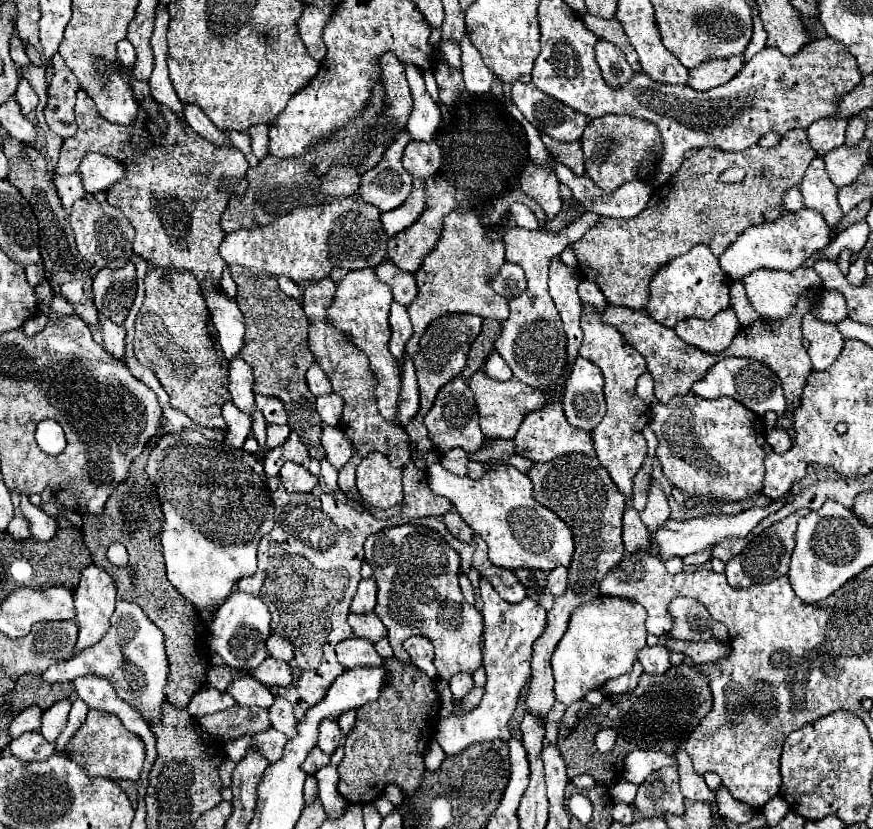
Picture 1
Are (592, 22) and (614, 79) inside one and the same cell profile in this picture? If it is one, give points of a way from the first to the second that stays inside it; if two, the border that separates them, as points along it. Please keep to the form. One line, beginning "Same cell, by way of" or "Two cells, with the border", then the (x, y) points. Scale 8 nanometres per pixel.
Two cells, with the border (599, 38), (618, 46), (625, 53), (626, 61), (634, 70), (634, 73)

